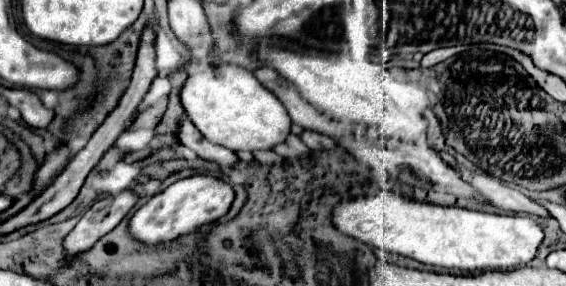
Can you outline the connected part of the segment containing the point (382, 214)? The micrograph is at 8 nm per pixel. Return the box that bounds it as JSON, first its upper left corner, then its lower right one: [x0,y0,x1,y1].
[333,190,545,270]

